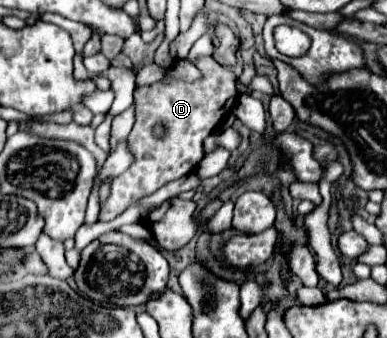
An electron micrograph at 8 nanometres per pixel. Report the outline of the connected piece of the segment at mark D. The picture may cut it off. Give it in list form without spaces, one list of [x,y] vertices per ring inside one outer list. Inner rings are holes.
[[[212,23],[214,33],[214,53],[212,57],[220,63],[214,63],[212,57],[202,57],[196,67],[202,71],[202,79],[194,83],[168,83],[168,85],[152,85],[140,87],[134,91],[136,101],[136,123],[132,133],[128,135],[128,147],[134,153],[132,167],[116,177],[110,185],[110,193],[106,201],[100,205],[98,221],[112,221],[122,215],[130,205],[138,203],[142,197],[152,195],[168,181],[190,175],[204,157],[204,139],[216,129],[216,125],[232,111],[234,105],[226,105],[238,97],[234,79],[236,75],[228,71],[236,63],[236,51],[240,47],[240,39],[232,33],[232,29],[224,23]],[[156,123],[166,125],[164,139],[156,139],[152,135],[152,127]]]

